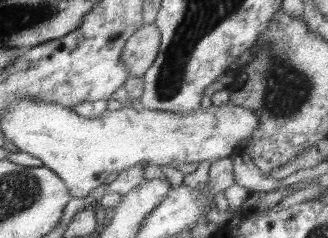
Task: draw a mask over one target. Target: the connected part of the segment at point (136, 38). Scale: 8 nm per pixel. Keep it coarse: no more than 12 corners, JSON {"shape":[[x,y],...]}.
{"shape":[[155,22],[125,43],[121,62],[143,77],[160,51]]}

